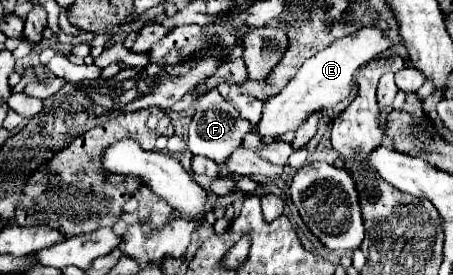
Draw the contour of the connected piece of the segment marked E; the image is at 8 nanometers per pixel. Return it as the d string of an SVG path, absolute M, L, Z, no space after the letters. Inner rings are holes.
M366 26L366 28L360 28L352 36L332 42L328 48L324 48L316 56L308 58L302 64L302 68L298 70L298 74L282 88L282 92L272 96L266 102L262 120L258 124L260 134L276 138L286 132L294 132L302 124L302 120L306 120L312 112L322 110L324 106L334 106L336 102L344 100L350 94L356 70L360 66L368 64L370 60L374 60L380 52L384 52L390 46L392 46L392 42L382 34L382 30L378 30L374 26Z

